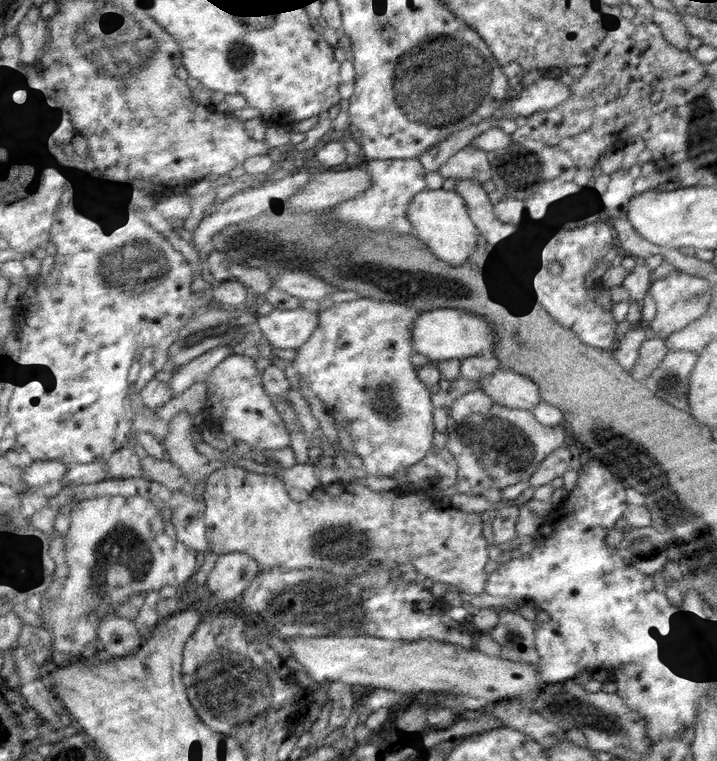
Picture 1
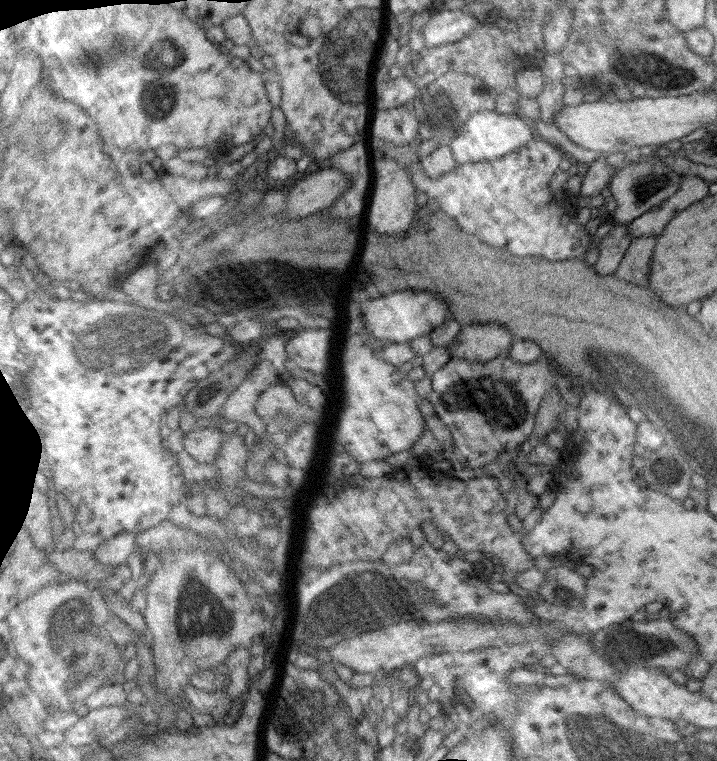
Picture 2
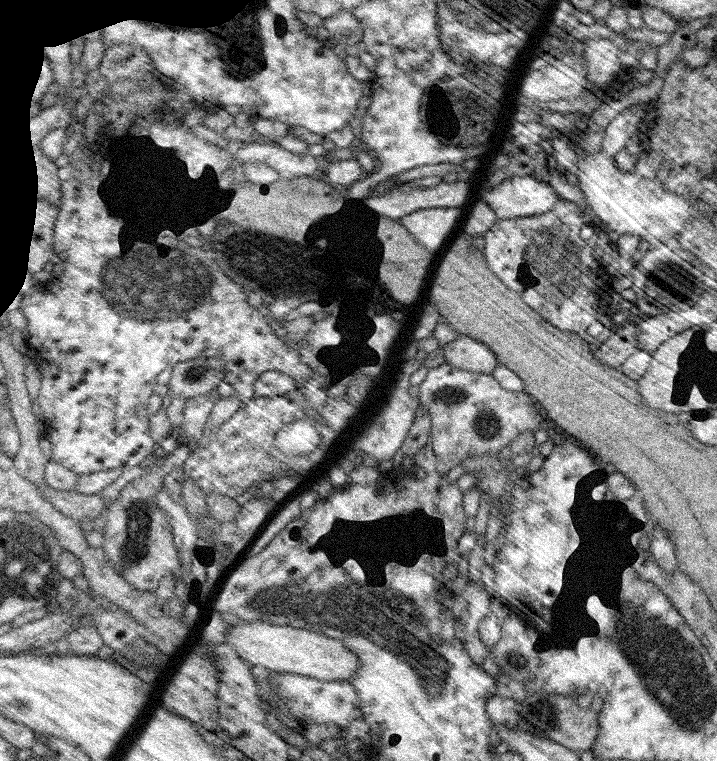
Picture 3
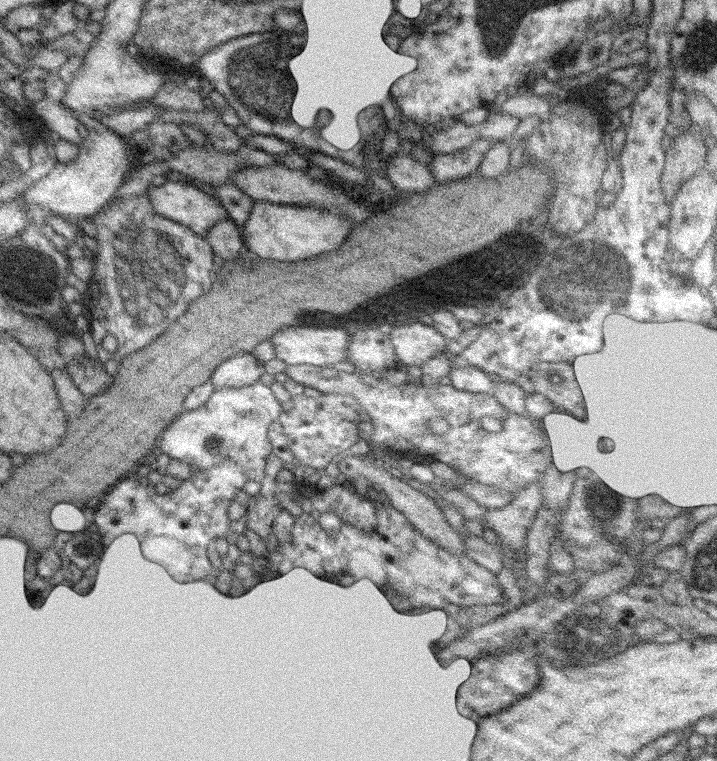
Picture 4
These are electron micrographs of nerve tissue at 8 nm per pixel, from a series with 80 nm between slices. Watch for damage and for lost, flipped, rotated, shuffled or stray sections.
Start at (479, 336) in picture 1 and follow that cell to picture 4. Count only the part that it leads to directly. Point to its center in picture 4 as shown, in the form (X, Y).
(319, 348)

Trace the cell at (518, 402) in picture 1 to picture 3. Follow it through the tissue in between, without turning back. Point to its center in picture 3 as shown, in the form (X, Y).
(468, 355)

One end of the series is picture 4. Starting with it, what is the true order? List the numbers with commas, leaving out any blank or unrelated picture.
4, 3, 2, 1

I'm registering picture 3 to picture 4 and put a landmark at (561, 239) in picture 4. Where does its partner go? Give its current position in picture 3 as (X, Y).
(182, 242)

